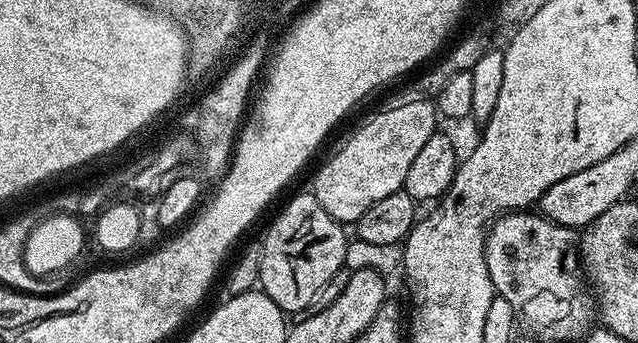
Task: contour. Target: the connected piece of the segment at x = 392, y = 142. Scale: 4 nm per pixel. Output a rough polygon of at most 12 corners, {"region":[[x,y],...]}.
{"region":[[412,99],[367,121],[315,173],[317,203],[354,223],[400,192],[437,132]]}

